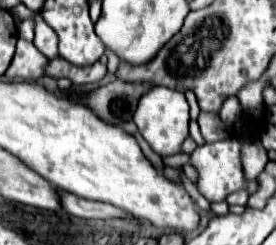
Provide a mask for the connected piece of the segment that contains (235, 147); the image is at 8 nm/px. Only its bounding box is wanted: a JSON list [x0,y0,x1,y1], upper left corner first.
[190,138,256,202]

